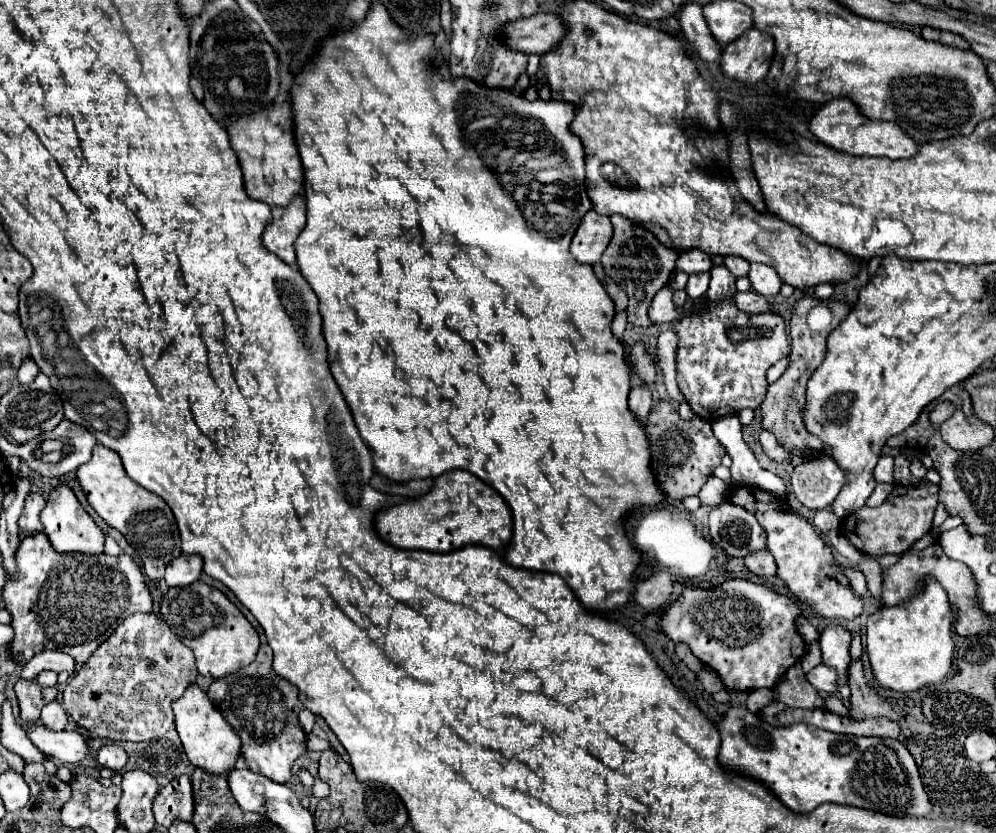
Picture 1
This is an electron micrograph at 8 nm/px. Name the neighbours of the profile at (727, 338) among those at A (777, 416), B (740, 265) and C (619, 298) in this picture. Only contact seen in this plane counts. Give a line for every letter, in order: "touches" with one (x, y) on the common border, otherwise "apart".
A: touches (765, 397)
B: touches (729, 270)
C: apart

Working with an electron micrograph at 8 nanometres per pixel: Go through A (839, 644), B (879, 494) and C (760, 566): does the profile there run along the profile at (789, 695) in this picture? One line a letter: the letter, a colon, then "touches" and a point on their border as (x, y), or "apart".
A: apart
B: apart
C: apart

